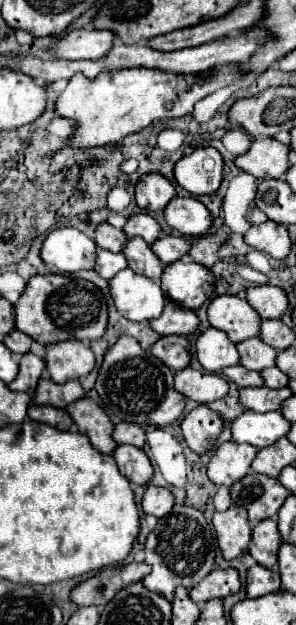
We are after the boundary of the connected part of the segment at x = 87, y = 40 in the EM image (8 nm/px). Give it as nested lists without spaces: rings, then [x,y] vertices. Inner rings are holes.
[[[94,27],[74,29],[60,39],[54,53],[62,59],[102,59],[116,39],[112,31],[94,31]]]

